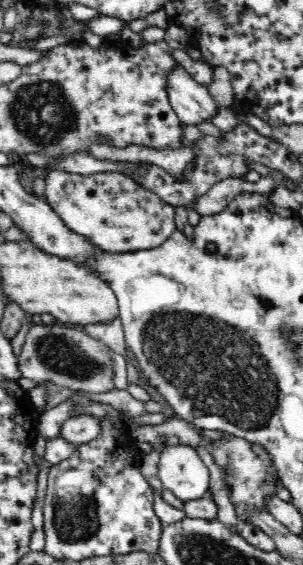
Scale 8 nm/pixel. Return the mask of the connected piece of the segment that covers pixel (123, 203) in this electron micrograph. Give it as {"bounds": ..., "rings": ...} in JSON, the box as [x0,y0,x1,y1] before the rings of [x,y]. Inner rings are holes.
{"bounds":[43,170,177,254],"rings":[[[64,170],[43,174],[44,200],[69,234],[80,236],[92,249],[128,254],[164,246],[177,230],[177,207],[120,173],[79,175]]]}

